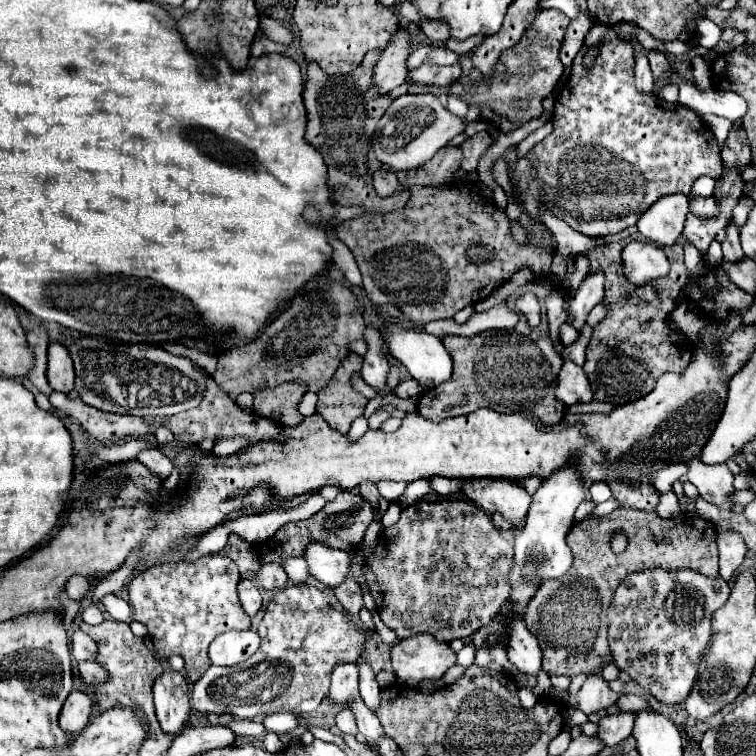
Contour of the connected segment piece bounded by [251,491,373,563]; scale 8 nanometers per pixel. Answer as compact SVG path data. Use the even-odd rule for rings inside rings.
M341 491L337 495L335 501L329 501L321 511L317 511L315 515L311 515L309 519L303 519L303 521L295 521L295 523L287 523L283 525L269 547L265 547L265 553L263 553L263 547L257 545L257 547L251 547L251 553L255 555L255 559L259 563L265 563L271 547L277 543L281 547L281 551L287 555L287 557L303 557L305 549L309 543L317 541L317 543L323 543L327 547L333 547L333 549L343 549L343 551L353 551L353 547L357 547L371 523L371 517L373 517L373 509L371 509L371 503L367 503L361 495L353 495L351 491Z

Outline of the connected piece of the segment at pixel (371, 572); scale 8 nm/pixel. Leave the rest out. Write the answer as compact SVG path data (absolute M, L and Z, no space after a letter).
M443 499L443 501L419 501L415 505L403 507L403 511L399 515L399 521L393 523L391 527L383 529L377 543L371 545L369 557L363 565L363 575L365 575L367 589L369 589L375 605L377 605L377 613L379 613L381 621L391 631L395 631L397 639L407 639L407 637L417 635L417 633L431 633L431 635L439 637L439 641L449 643L453 639L465 641L465 637L475 633L475 629L479 629L479 625L485 625L499 611L501 603L507 599L507 593L511 593L511 585L507 585L507 573L509 573L509 567L511 567L511 557L513 557L513 543L507 541L507 537L503 537L499 533L499 529L493 527L487 513L483 513L479 507L475 507L471 503L465 503L465 501L447 501L447 499Z

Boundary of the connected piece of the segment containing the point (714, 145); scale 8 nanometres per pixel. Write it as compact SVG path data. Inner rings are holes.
M593 25L585 37L583 49L577 53L571 73L565 79L557 99L555 99L555 117L553 131L537 143L525 159L517 161L519 189L515 183L517 197L521 201L531 199L533 193L533 219L539 217L539 201L541 197L551 201L551 211L559 219L567 221L575 231L599 237L613 235L623 231L629 225L635 225L637 219L661 197L671 193L689 195L693 183L701 175L719 177L721 161L719 161L719 143L711 129L703 123L703 119L691 109L681 105L665 103L661 97L645 95L635 89L635 53L633 45L619 39L613 29ZM603 41L601 53L591 71L583 69L583 55L589 47ZM533 159L543 159L535 169Z

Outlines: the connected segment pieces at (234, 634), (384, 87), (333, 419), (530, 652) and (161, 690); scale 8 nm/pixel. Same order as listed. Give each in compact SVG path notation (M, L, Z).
M227 631L209 645L209 657L215 665L237 665L249 659L261 645L255 631Z
M397 29L397 33L391 37L391 43L383 51L377 67L375 67L375 85L383 93L389 93L391 89L403 85L407 81L407 59L411 55L409 47L409 33L405 29Z
M349 353L339 365L331 383L317 393L317 413L339 433L347 433L351 423L363 415L367 399L361 397L353 385L351 377L361 369L361 357L357 353Z
M521 619L511 621L511 641L507 645L509 661L525 675L539 675L541 669L541 647L533 633L527 631Z
M167 671L155 681L153 695L161 729L167 735L179 735L183 727L189 723L191 715L187 679L181 673Z

